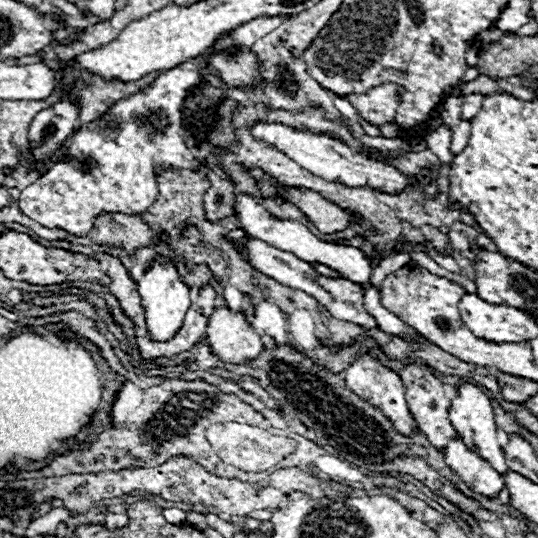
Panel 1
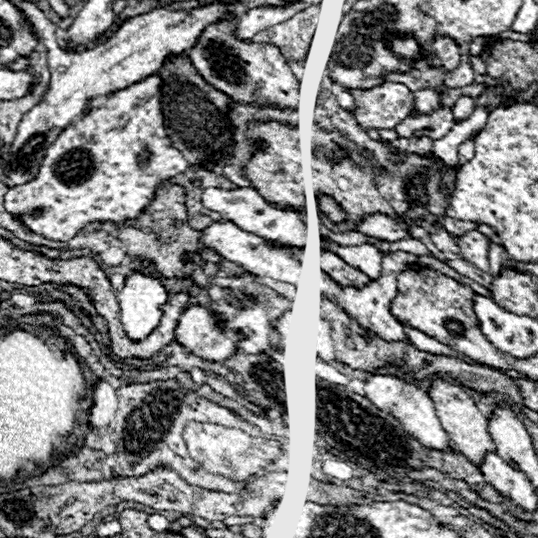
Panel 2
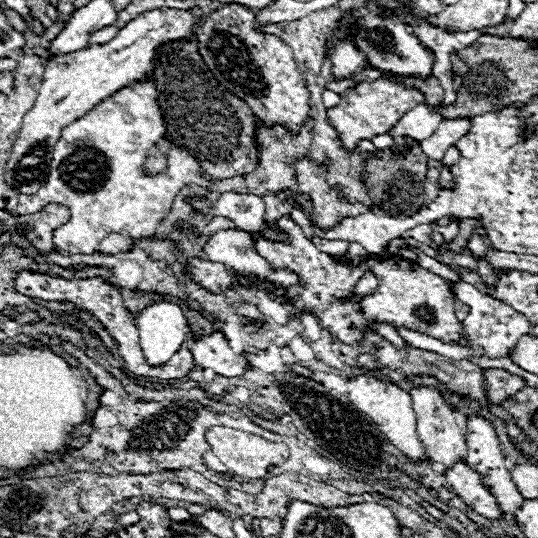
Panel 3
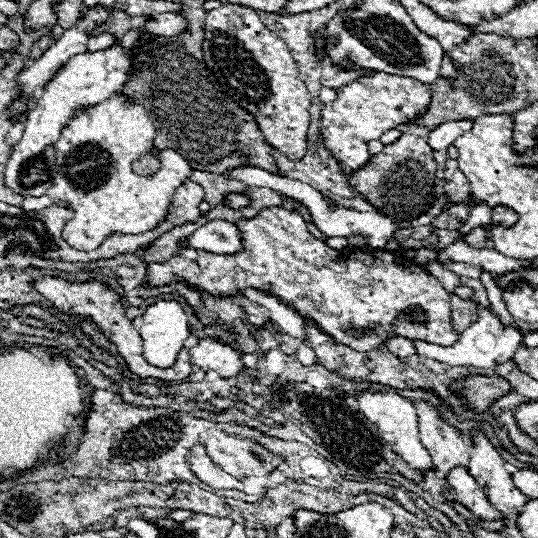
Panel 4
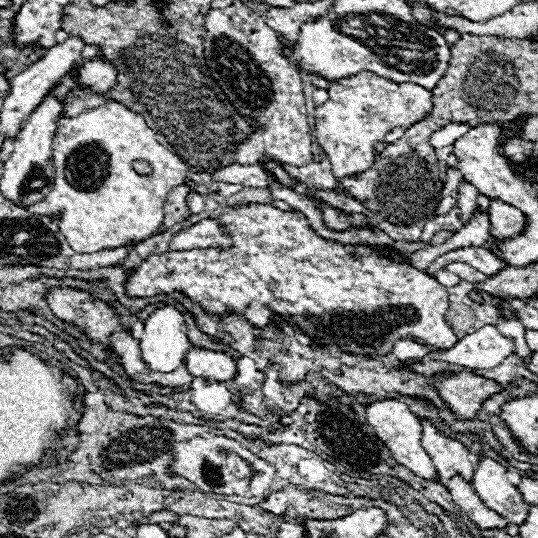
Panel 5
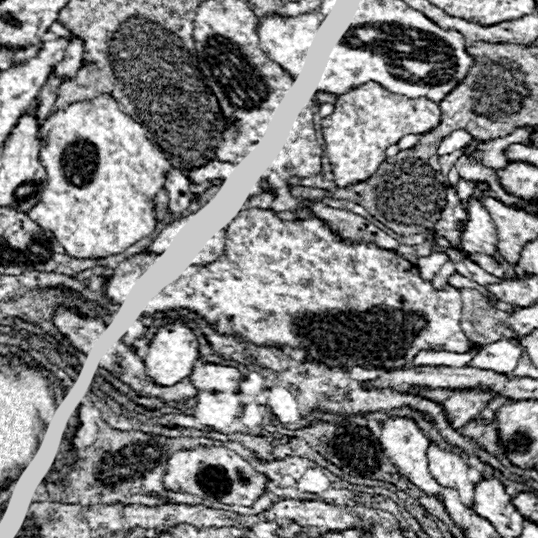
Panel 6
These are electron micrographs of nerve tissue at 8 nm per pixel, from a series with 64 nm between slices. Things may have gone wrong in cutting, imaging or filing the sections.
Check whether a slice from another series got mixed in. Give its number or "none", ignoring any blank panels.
none

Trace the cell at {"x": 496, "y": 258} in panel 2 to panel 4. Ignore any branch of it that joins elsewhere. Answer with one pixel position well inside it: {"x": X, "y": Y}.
{"x": 477, "y": 240}

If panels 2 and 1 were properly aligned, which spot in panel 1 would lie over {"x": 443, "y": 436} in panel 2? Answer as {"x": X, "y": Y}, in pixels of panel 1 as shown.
{"x": 415, "y": 430}

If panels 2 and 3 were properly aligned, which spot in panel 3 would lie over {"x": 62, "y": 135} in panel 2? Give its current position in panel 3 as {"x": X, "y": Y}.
{"x": 68, "y": 135}

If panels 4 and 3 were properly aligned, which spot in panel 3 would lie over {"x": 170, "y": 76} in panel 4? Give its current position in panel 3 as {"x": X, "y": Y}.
{"x": 169, "y": 74}

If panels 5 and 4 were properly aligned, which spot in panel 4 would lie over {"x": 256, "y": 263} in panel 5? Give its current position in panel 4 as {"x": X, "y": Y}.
{"x": 256, "y": 263}

